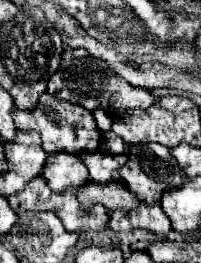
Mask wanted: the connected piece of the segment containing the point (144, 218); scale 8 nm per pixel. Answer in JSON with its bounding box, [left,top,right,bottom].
[109,203,171,239]

